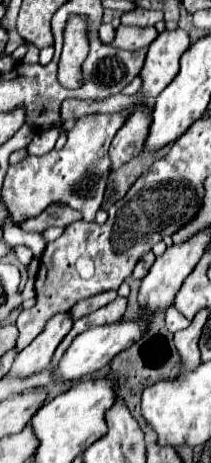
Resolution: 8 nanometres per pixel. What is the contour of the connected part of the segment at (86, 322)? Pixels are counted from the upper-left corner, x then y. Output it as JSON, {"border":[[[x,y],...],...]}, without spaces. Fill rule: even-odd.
{"border":[[[116,297],[116,299],[114,299],[112,303],[108,303],[106,307],[98,309],[98,311],[94,311],[94,313],[82,317],[82,319],[78,319],[78,321],[74,323],[74,327],[70,329],[70,333],[64,337],[64,341],[58,345],[58,349],[56,349],[56,353],[54,353],[52,367],[56,365],[56,361],[62,357],[62,353],[68,349],[68,345],[72,343],[72,339],[74,339],[78,333],[82,333],[82,331],[86,331],[86,329],[92,329],[92,327],[96,327],[96,325],[112,325],[112,323],[120,321],[120,319],[124,317],[124,313],[126,313],[126,305],[128,305],[128,297]]]}

